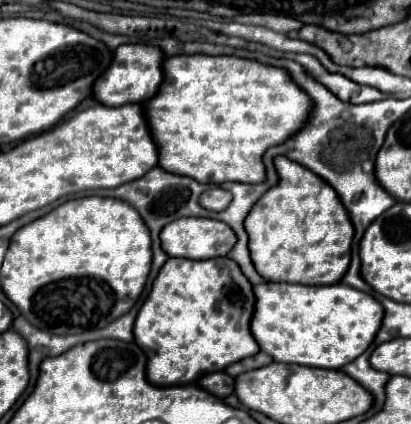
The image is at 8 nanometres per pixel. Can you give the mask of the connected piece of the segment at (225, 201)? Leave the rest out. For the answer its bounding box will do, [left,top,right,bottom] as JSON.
[199,189,231,211]

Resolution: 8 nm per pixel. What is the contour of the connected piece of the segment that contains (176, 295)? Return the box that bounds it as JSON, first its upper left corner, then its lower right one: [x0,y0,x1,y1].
[133,257,259,385]

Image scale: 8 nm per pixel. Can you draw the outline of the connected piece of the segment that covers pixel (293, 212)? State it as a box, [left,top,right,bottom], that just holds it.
[245,155,353,285]

